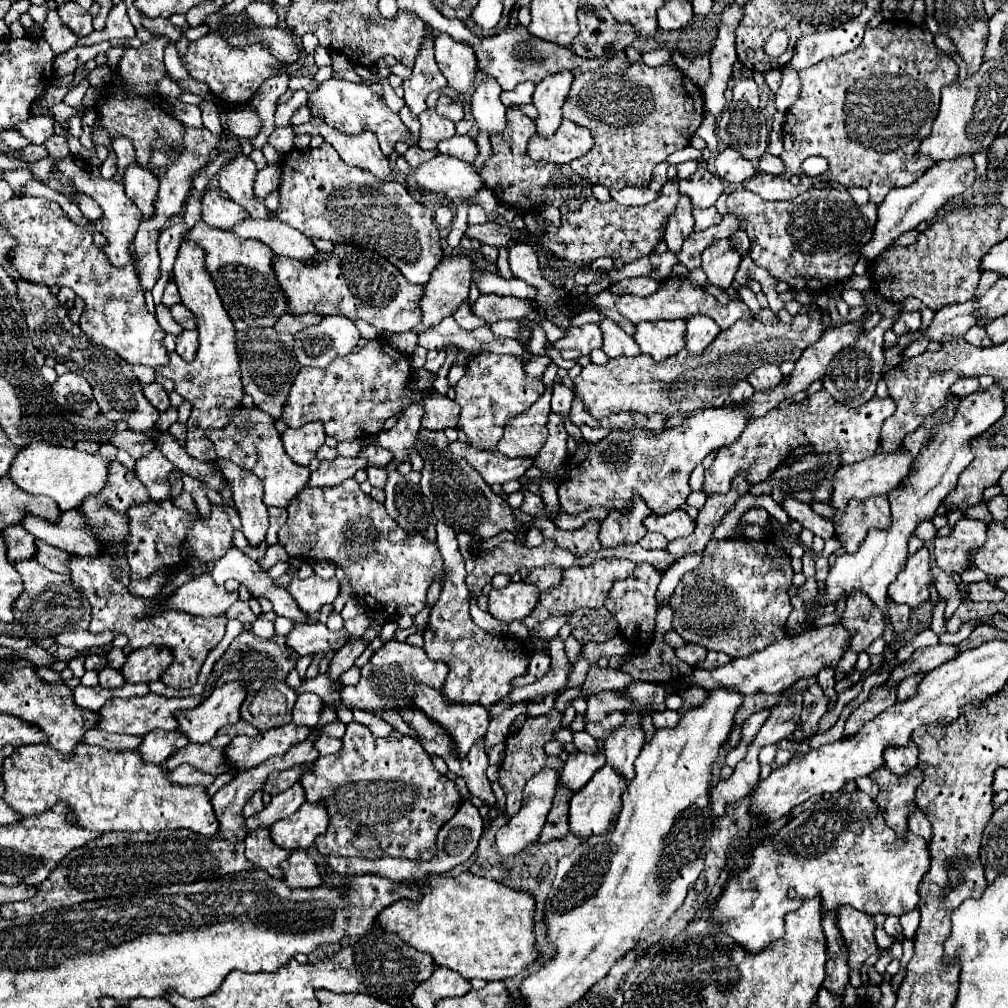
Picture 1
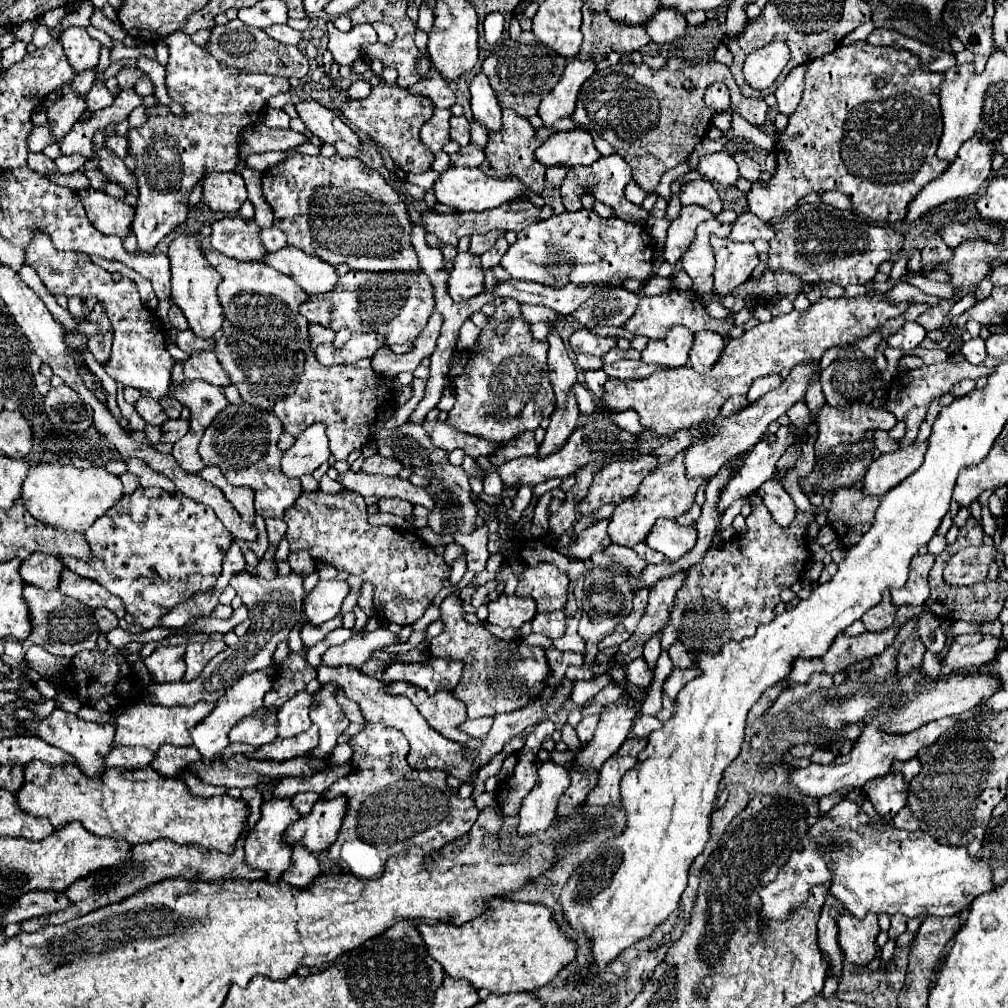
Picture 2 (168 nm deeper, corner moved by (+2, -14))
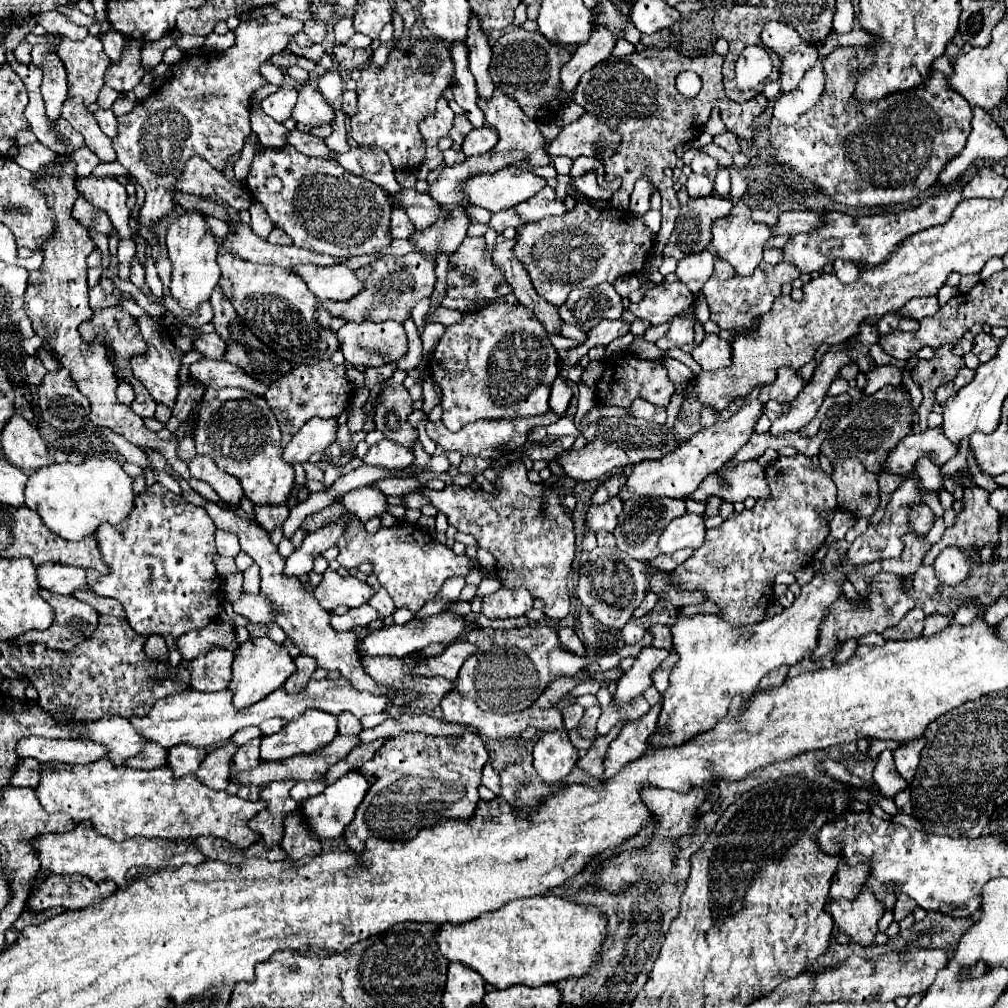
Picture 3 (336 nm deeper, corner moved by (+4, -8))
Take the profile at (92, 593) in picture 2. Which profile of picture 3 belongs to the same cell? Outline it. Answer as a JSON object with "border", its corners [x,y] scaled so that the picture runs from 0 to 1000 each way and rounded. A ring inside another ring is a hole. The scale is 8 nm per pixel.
{"border":[[[74,586],[72,592],[76,592],[78,596],[88,598],[98,610],[112,610],[112,612],[124,614],[124,606],[120,604],[120,598],[118,596],[112,596],[108,592],[98,592],[92,586]]]}

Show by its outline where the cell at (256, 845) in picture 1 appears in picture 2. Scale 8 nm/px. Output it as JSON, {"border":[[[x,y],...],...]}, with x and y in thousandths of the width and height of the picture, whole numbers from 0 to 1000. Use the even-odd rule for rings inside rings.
{"border":[[[269,793],[269,795],[261,797],[259,813],[255,814],[253,822],[243,828],[243,854],[251,862],[261,864],[263,874],[267,874],[267,876],[275,876],[279,872],[281,864],[285,864],[285,860],[289,858],[289,840],[281,834],[281,826],[295,813],[297,813],[297,807],[293,807],[287,793]]]}

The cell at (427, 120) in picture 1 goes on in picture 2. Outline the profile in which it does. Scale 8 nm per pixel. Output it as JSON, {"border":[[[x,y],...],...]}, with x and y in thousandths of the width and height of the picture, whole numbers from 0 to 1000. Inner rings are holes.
{"border":[[[432,108],[426,122],[418,126],[418,140],[422,146],[426,146],[430,154],[436,152],[439,144],[445,142],[445,118],[447,118],[445,108]]]}

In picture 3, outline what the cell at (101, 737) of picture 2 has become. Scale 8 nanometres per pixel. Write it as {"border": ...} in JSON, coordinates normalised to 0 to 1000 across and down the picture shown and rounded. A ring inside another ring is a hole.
{"border":[[[104,709],[98,715],[92,715],[80,733],[102,739],[106,743],[106,751],[114,759],[122,759],[144,739],[144,733],[136,727],[136,723],[132,723],[132,717],[118,709]]]}

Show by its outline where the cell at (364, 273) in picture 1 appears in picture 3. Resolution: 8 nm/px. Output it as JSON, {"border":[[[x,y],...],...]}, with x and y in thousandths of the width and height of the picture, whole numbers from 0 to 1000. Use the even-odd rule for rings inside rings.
{"border":[[[408,249],[400,255],[378,255],[372,259],[372,265],[358,265],[352,269],[354,275],[362,281],[362,287],[342,301],[322,299],[318,305],[322,305],[326,311],[340,314],[344,318],[404,318],[408,313],[410,303],[420,297],[428,295],[430,283],[432,283],[432,257],[422,257],[418,251]]]}

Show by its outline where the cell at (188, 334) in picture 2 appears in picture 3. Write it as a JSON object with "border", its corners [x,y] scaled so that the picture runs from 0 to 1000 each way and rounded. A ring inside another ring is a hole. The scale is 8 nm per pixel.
{"border":[[[215,330],[199,332],[193,338],[193,346],[199,348],[205,356],[213,356],[213,358],[221,358],[223,356],[223,338]]]}

